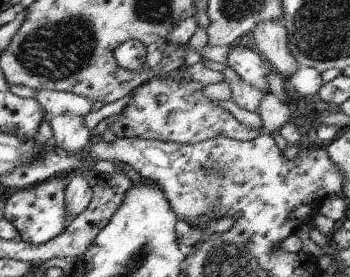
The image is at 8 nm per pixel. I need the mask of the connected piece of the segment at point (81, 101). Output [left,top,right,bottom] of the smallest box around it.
[34,89,90,118]

